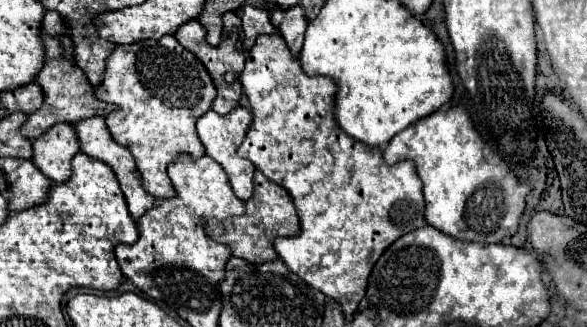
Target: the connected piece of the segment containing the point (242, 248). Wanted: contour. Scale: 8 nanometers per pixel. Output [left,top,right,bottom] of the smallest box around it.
[204,171,300,265]

